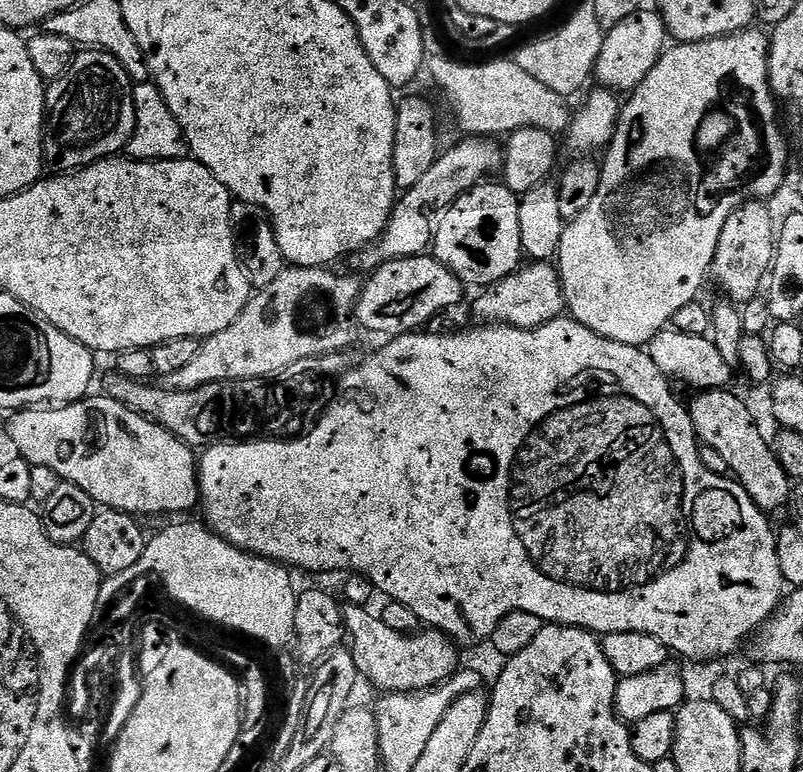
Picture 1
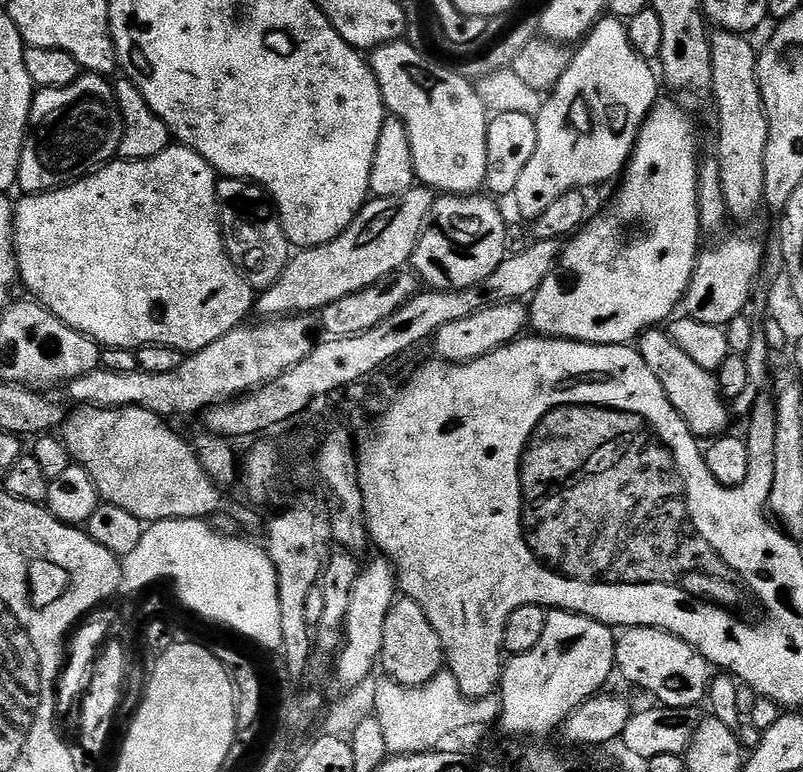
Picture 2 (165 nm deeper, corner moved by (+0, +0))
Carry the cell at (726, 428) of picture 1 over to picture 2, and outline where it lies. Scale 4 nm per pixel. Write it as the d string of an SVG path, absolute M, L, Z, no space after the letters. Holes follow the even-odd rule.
M659 327L648 329L640 333L638 337L640 356L654 370L658 382L662 382L662 390L666 390L668 401L678 410L678 414L686 422L686 426L697 438L716 438L727 433L728 418L730 419L730 408L725 397L719 394L717 379L713 373L702 370L694 358L689 358L668 337L667 331Z

